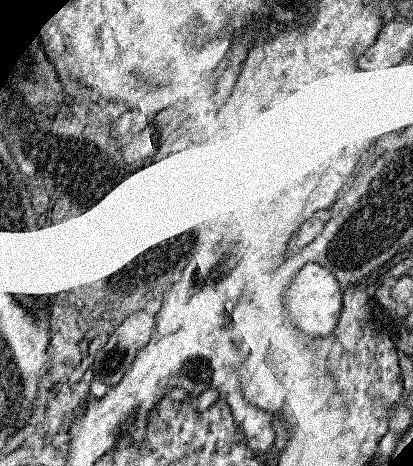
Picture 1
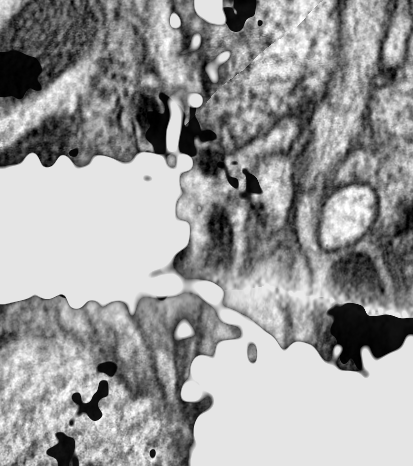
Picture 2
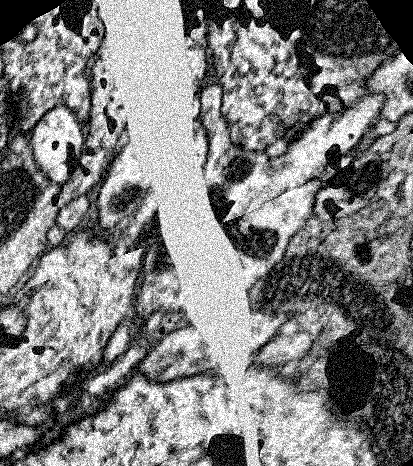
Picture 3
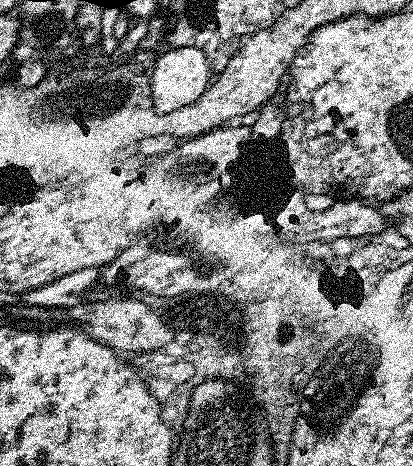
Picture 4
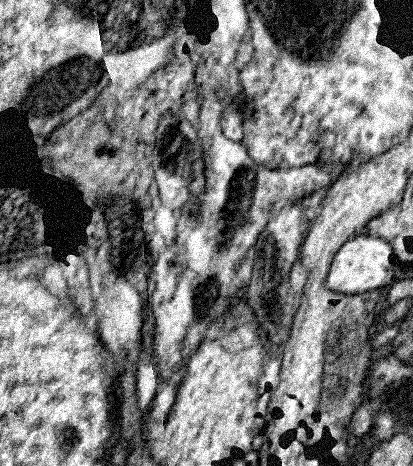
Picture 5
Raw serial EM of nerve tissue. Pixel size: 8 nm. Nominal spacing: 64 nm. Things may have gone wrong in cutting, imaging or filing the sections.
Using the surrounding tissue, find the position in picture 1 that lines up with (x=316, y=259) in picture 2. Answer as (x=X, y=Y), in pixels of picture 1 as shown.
(x=307, y=254)

